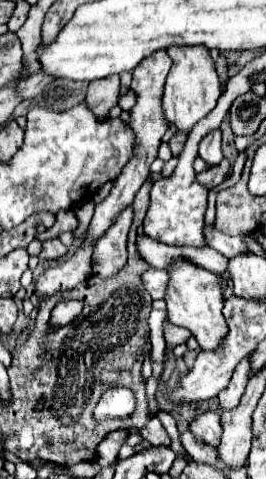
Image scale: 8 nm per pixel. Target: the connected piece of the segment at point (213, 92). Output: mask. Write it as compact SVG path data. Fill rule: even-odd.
M170 46L168 56L172 58L172 68L164 86L164 114L168 124L174 124L180 132L190 132L190 128L216 106L222 94L220 80L206 46Z

